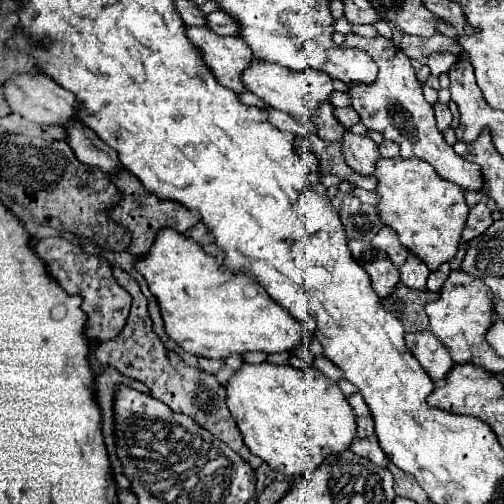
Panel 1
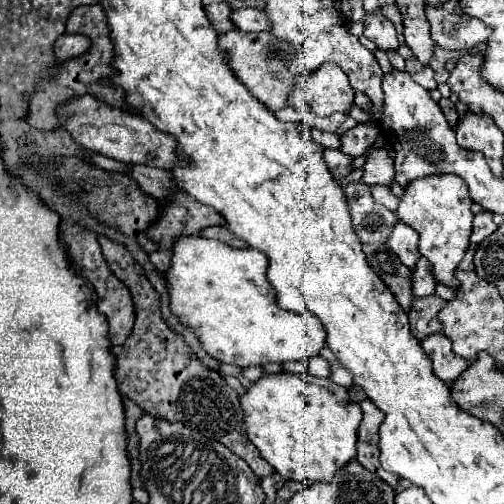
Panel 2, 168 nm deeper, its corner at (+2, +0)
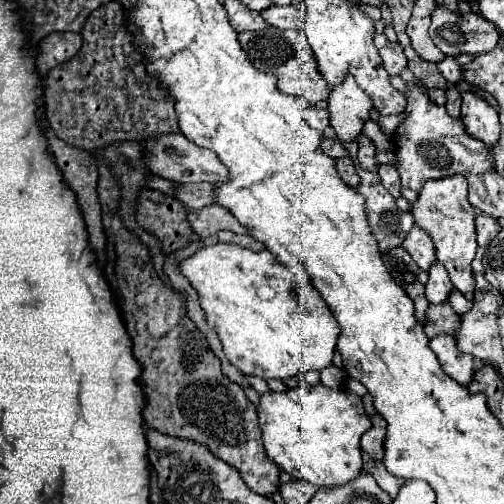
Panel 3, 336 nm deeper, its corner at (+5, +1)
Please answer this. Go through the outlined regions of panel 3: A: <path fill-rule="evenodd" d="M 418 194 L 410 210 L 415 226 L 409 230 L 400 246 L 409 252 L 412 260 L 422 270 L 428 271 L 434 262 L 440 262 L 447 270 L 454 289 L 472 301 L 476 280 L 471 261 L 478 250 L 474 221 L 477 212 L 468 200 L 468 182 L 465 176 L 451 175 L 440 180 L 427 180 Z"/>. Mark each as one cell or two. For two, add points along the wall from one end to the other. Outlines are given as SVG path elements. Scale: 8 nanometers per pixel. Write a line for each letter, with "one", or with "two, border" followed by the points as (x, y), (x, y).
A: two, border (415, 226), (420, 227), (430, 237), (436, 260)

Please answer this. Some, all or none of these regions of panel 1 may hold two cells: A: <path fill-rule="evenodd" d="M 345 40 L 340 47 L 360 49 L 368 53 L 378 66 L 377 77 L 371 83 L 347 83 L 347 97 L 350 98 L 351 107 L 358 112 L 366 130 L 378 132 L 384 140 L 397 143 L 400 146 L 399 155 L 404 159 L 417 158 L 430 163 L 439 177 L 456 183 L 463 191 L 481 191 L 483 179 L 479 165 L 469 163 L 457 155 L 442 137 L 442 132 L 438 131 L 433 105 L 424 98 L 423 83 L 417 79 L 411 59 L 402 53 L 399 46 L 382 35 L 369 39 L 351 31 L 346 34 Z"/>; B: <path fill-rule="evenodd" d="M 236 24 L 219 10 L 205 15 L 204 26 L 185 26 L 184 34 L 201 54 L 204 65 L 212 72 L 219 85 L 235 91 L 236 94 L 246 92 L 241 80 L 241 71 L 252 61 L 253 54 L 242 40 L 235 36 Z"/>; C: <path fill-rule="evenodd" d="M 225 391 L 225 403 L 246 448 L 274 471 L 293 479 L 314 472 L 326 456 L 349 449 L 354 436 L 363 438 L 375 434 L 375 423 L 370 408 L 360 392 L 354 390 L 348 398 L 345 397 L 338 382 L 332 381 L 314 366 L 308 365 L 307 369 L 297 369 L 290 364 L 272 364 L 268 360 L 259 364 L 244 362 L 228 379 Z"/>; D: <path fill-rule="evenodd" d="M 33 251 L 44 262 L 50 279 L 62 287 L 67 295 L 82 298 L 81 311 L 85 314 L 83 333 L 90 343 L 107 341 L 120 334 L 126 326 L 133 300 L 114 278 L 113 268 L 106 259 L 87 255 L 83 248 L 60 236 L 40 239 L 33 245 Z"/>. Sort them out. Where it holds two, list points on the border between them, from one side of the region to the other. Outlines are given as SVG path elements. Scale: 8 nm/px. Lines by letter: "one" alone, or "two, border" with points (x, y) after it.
A: one
B: two, border (203, 26), (219, 36), (234, 36)
C: two, border (347, 398), (346, 400), (354, 415), (357, 435)
D: one

